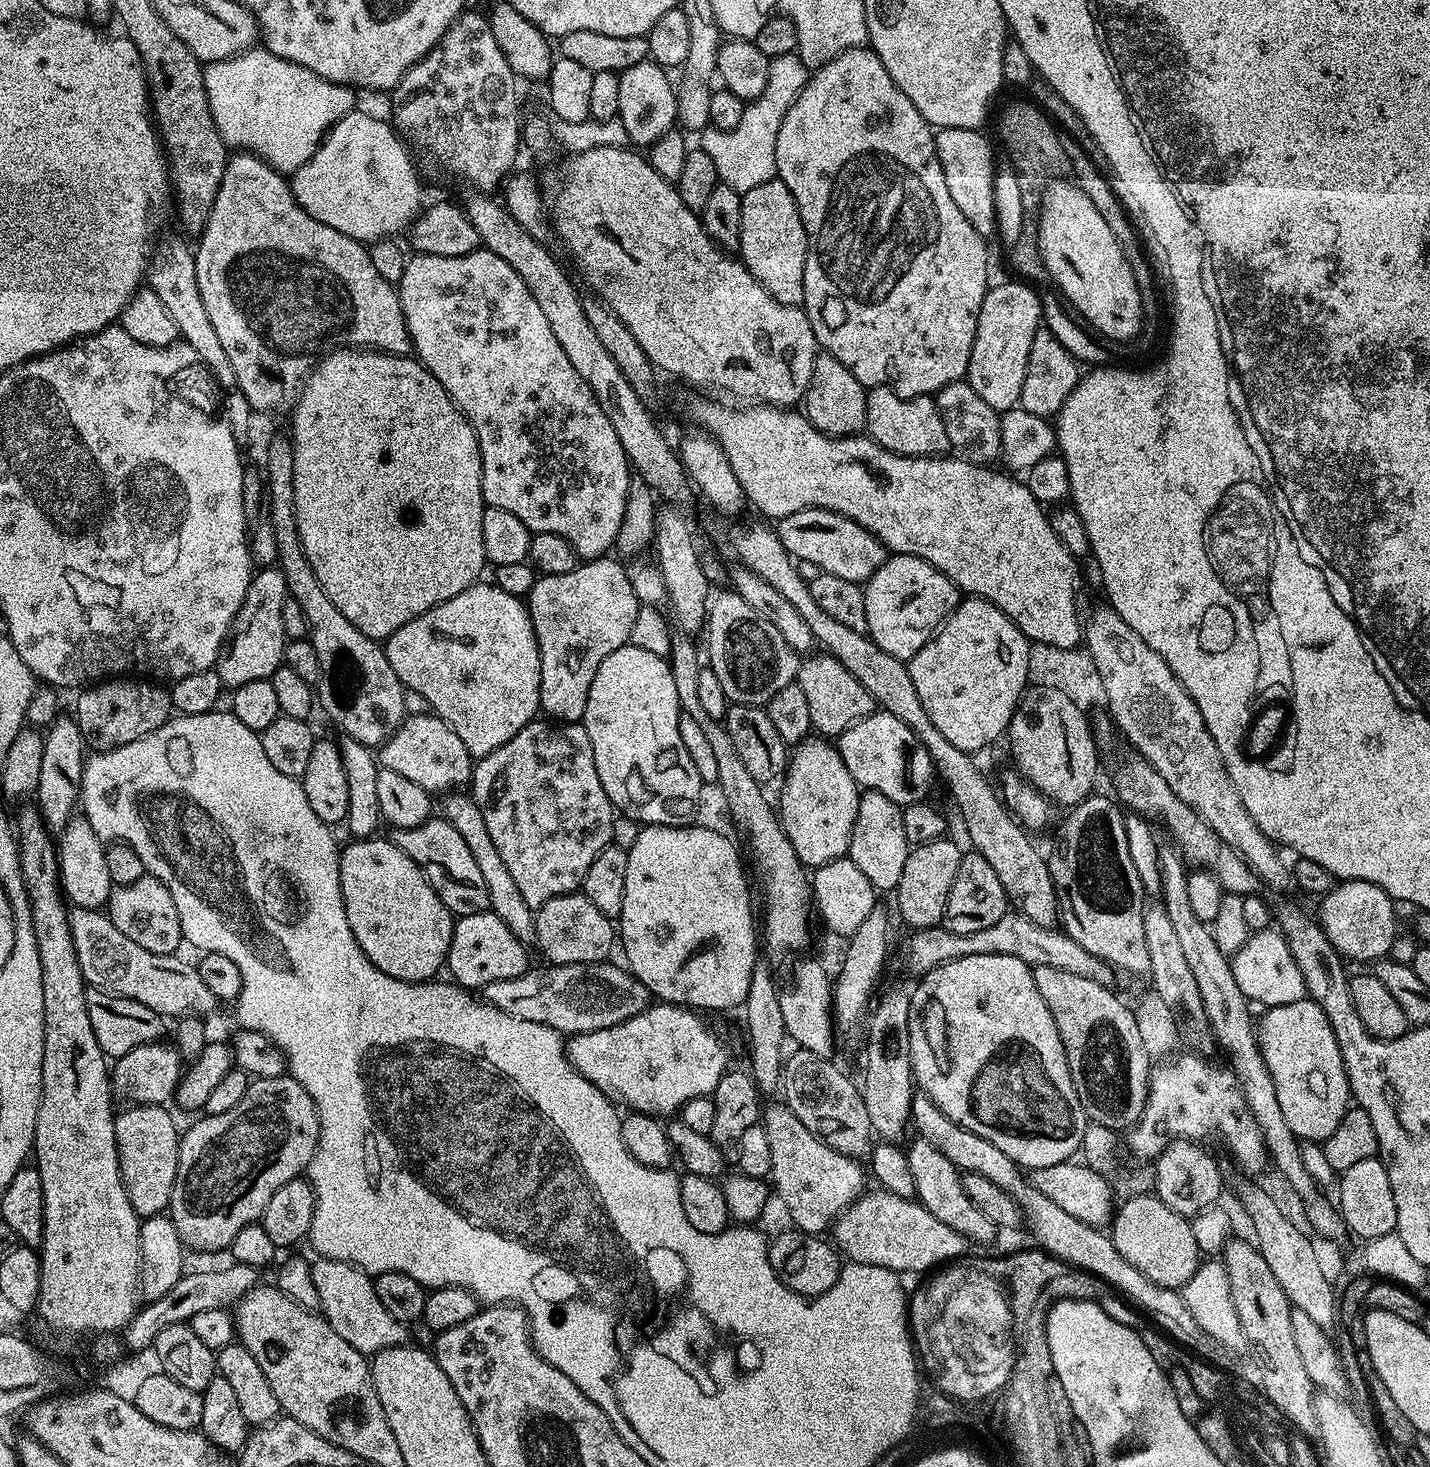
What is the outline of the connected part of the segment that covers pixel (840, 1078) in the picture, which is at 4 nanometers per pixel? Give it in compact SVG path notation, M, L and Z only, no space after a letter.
M796 1048L785 1059L782 1073L783 1103L795 1114L798 1122L810 1130L826 1146L838 1154L846 1154L852 1160L863 1161L874 1147L874 1133L870 1126L870 1114L866 1114L864 1093L835 1064L835 1059L810 1054L810 1050Z

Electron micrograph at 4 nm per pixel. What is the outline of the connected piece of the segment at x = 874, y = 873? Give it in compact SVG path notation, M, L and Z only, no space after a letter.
M861 791L858 818L854 820L854 830L850 834L847 859L852 860L866 878L870 878L877 890L894 890L898 886L898 878L902 878L902 866L906 866L909 851L906 830L902 826L901 805L890 802L886 794Z

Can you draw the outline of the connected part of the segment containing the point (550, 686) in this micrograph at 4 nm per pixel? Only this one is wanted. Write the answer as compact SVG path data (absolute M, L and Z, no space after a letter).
M612 559L577 563L570 574L541 575L526 597L528 617L534 626L540 655L540 706L543 715L553 721L583 721L586 698L590 698L590 682L594 682L598 666L602 666L614 650L623 648L630 641L630 630L634 630L634 618L638 618L641 603L634 594L629 569Z

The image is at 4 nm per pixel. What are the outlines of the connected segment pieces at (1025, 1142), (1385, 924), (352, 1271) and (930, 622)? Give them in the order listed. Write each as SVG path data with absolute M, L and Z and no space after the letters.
M974 954L966 958L947 960L945 964L939 964L937 968L923 973L919 980L920 985L917 986L916 993L913 991L910 996L912 1009L908 1015L910 1062L915 1087L926 1093L936 1103L938 1110L946 1114L946 1118L954 1118L958 1126L966 1126L966 1130L986 1138L986 1142L994 1142L994 1146L998 1146L998 1150L1002 1150L1002 1154L1006 1154L1016 1164L1019 1164L1021 1169L1031 1170L1071 1161L1075 1157L1072 1155L1080 1152L1080 1143L1090 1121L1078 1098L1078 1090L1074 1090L1062 1038L1054 1022L1054 1014L1050 1014L1050 1006L1046 1006L1042 994L1038 994L1038 986L1034 986L1032 969L1028 964L1018 958L1010 958L1006 954Z
M1361 880L1341 881L1327 895L1321 897L1320 904L1322 906L1318 923L1341 957L1349 961L1352 959L1365 962L1387 957L1390 946L1394 946L1398 935L1397 905L1392 897L1382 890L1380 884Z
M317 1259L311 1265L314 1287L318 1289L320 1299L319 1311L334 1331L354 1346L354 1350L365 1354L375 1354L393 1348L399 1344L409 1343L409 1325L400 1324L398 1318L392 1317L382 1306L376 1293L373 1277L360 1268L341 1260Z
M899 554L889 555L884 564L874 570L863 590L867 635L875 644L882 646L886 654L894 654L894 658L905 662L918 654L931 636L936 635L937 628L962 599L955 582L930 566L930 562L917 556Z

